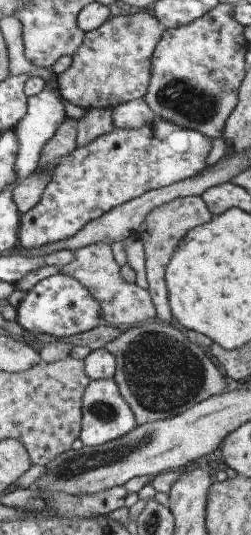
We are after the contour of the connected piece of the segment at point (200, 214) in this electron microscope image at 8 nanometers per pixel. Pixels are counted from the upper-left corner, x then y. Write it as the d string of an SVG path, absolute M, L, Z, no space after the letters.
M200 196L179 197L169 202L153 207L142 220L137 232L133 232L133 240L138 238L143 245L144 269L146 274L146 290L151 297L156 310L155 319L161 322L172 323L172 314L169 310L164 270L169 262L177 243L188 230L211 220L212 214L206 209Z

